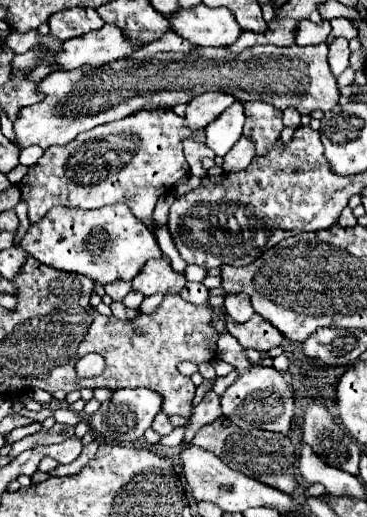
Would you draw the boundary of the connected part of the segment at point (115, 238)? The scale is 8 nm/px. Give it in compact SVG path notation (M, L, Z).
M123 203L107 205L95 211L55 207L39 223L33 223L27 229L19 247L49 267L87 275L101 285L117 279L131 281L149 259L161 257L155 233L145 227Z

